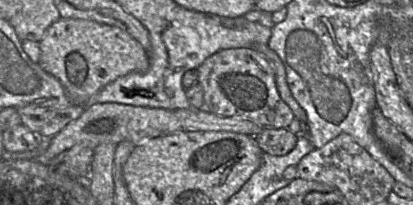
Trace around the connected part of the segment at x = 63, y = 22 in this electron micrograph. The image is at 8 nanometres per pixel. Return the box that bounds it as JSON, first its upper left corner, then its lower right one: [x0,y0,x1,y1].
[39,17,149,105]

